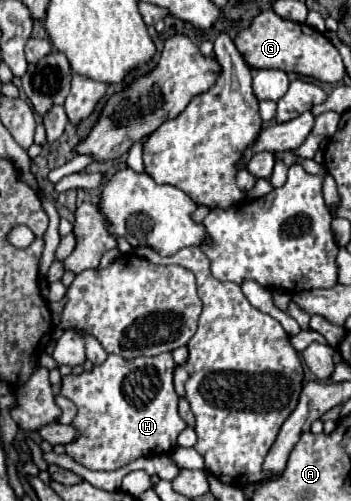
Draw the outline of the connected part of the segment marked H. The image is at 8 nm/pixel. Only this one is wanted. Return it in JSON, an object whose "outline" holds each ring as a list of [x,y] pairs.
{"outline":[[[161,353],[157,357],[137,357],[137,359],[123,359],[119,355],[109,355],[107,361],[103,365],[93,367],[91,373],[63,377],[61,395],[75,403],[77,417],[73,421],[73,427],[81,433],[77,441],[65,447],[67,455],[91,471],[113,471],[125,467],[127,463],[135,461],[141,455],[161,455],[175,449],[177,435],[187,425],[177,411],[179,397],[173,389],[173,369],[175,363],[171,353]]]}

